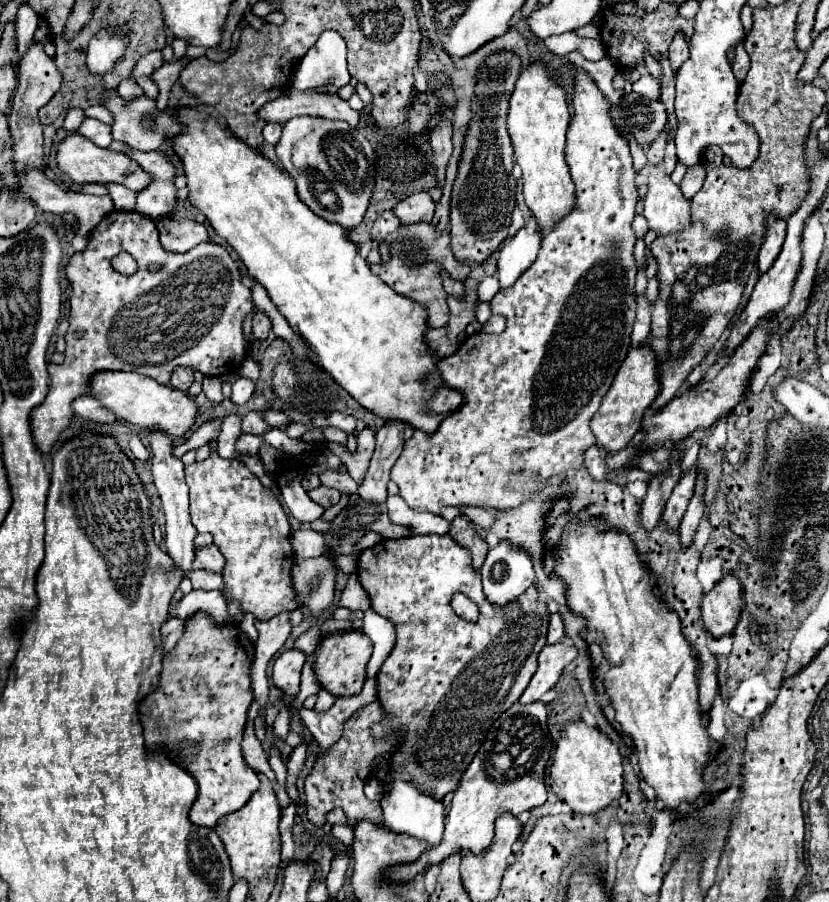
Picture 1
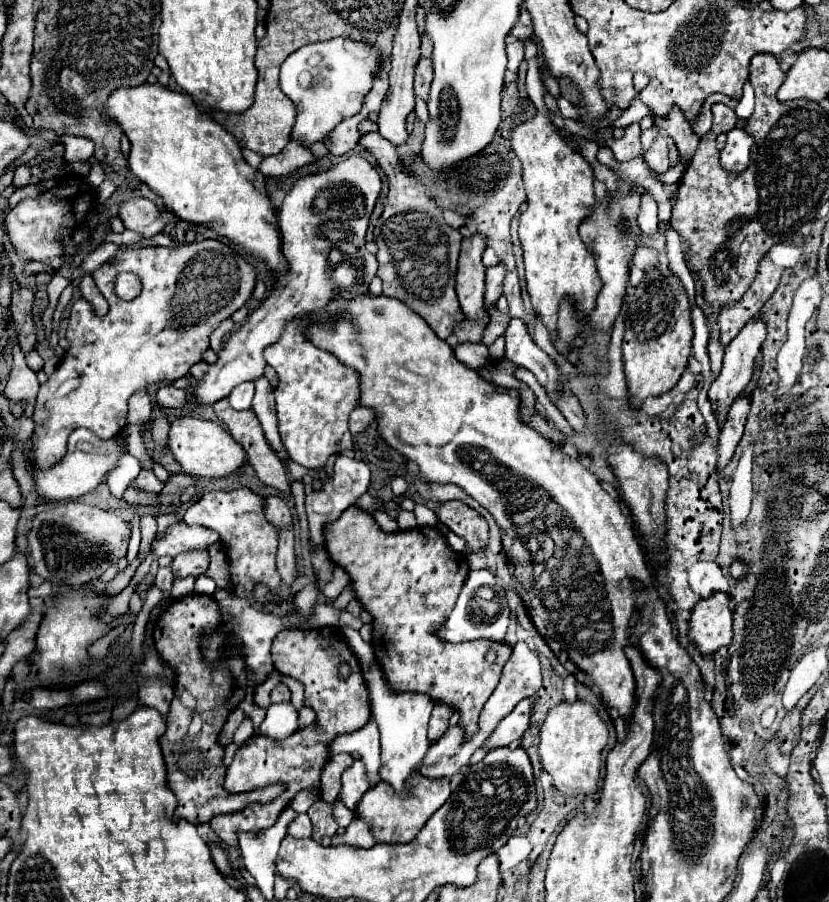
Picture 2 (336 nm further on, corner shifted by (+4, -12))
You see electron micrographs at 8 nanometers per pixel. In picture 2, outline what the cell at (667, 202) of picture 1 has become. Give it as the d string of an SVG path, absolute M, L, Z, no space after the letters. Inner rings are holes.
M660 135L652 143L652 147L648 149L648 153L646 153L644 159L650 165L650 169L656 171L658 175L662 175L662 173L666 173L670 169L670 163L668 163L668 147L666 147L666 137L664 135Z

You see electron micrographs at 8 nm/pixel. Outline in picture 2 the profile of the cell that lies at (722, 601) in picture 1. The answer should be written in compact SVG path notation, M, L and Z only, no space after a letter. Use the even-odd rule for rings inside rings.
M716 593L696 603L688 637L700 653L714 653L732 641L732 611L726 593Z

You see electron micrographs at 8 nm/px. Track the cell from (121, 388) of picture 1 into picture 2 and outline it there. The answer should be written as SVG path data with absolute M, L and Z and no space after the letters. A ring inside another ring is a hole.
M192 415L174 417L170 421L166 447L168 447L168 453L180 463L182 471L196 477L226 477L232 471L236 471L246 459L244 449L232 439L228 431L224 431L214 421L196 419Z

